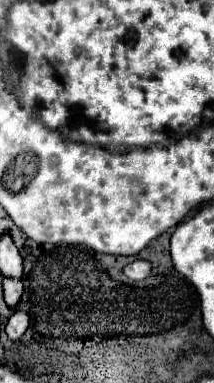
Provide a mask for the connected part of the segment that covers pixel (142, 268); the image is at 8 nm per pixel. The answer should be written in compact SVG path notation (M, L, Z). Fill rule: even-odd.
M135 259L133 263L123 267L123 273L131 279L131 281L143 281L151 275L151 263L143 261L143 259Z

